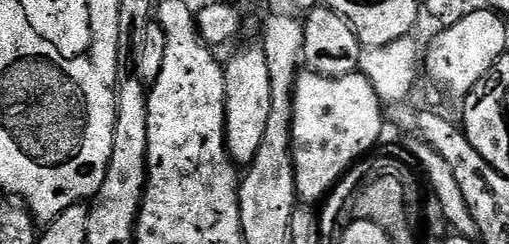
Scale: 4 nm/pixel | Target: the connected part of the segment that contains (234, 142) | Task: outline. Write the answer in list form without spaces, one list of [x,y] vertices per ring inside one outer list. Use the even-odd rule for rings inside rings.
[[[260,44],[241,49],[223,65],[225,71],[225,145],[238,166],[247,167],[263,143],[267,119],[271,115],[273,92],[271,71],[267,71],[267,55]]]

